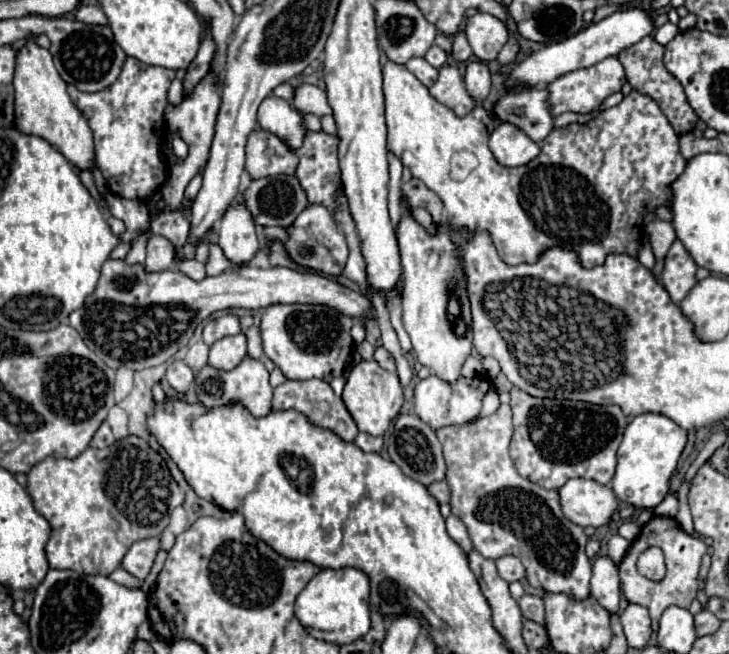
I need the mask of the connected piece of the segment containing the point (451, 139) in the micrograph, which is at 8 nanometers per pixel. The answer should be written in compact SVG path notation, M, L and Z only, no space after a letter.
M386 62L386 66L382 68L382 74L384 74L384 98L386 98L386 124L388 124L388 150L396 154L396 158L402 160L402 164L406 168L410 168L412 176L422 180L432 192L436 192L442 202L444 202L444 212L446 212L446 220L450 224L452 230L466 230L468 234L474 234L474 232L488 232L500 258L510 264L510 266L516 266L516 264L534 264L546 250L550 248L566 248L566 250L576 250L578 258L580 258L580 264L584 268L592 268L592 266L600 266L606 262L606 256L608 254L628 254L632 258L638 258L638 240L636 240L636 232L642 228L642 222L644 222L644 216L646 214L652 214L656 208L660 206L670 206L672 204L672 182L676 182L684 168L686 168L686 160L682 158L680 154L680 148L678 148L678 134L674 132L674 128L670 126L670 122L666 120L666 116L662 114L662 110L658 108L658 104L646 96L646 94L640 94L638 90L632 90L628 96L624 96L624 100L614 106L614 108L606 108L602 112L598 112L590 122L586 124L580 124L580 122L572 122L568 124L566 128L556 128L550 132L550 136L542 142L542 152L532 160L528 162L526 166L518 166L518 168L508 168L508 166L502 166L498 164L498 160L494 158L494 154L490 152L488 148L488 134L490 134L490 122L492 122L492 114L486 112L482 106L476 106L472 112L468 112L466 116L458 118L452 110L448 110L446 106L442 106L438 100L434 100L428 92L426 86L422 86L418 82L418 78L408 72L406 66L402 64L394 64L394 62Z

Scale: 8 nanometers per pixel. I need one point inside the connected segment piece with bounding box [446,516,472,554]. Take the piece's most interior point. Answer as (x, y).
(455, 526)

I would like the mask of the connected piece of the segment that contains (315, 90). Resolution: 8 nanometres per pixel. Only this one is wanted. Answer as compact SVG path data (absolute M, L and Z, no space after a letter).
M312 84L296 86L294 98L292 98L292 108L302 114L314 114L318 118L332 114L332 108L328 106L328 100L326 100L326 92Z

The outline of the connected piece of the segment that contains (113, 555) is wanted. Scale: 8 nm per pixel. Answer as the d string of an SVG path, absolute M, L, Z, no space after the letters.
M128 436L128 438L122 438L118 440L114 446L108 446L106 450L94 450L94 448L88 448L84 450L78 458L74 460L66 460L66 458L46 458L44 462L36 464L30 472L28 472L28 494L32 496L32 502L34 502L34 508L50 522L50 528L52 528L52 534L50 534L50 540L48 540L48 546L46 546L46 556L48 556L48 562L50 562L50 568L52 570L74 570L74 572L82 572L82 574L92 574L92 576L110 576L114 570L118 570L122 566L122 560L126 556L126 552L130 550L130 546L138 540L146 540L146 538L152 538L152 536L160 536L162 530L168 526L168 520L170 520L170 514L176 506L182 506L184 504L184 494L180 492L178 484L174 482L174 478L170 476L170 470L168 466L164 464L164 460L160 458L158 452L154 452L150 446L146 446L146 442L142 442L140 438L134 438L134 436Z

